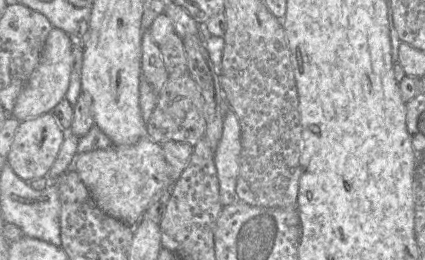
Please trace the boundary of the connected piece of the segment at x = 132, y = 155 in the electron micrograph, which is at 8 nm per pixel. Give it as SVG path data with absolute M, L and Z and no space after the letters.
M148 136L128 146L111 146L105 150L94 150L76 155L73 169L89 189L96 205L107 215L135 227L143 218L154 198L164 190L172 189L170 167L166 162L162 146Z

